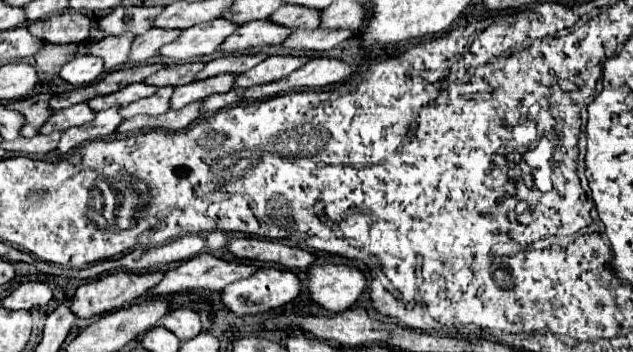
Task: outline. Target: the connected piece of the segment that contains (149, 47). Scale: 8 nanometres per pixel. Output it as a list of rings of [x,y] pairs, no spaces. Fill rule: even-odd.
[[[151,28],[141,36],[135,36],[133,44],[131,44],[131,52],[129,52],[129,64],[143,64],[147,62],[151,56],[155,56],[159,52],[159,48],[163,44],[169,44],[171,40],[175,40],[175,36],[179,36],[181,30],[175,32],[163,32],[163,28]]]

